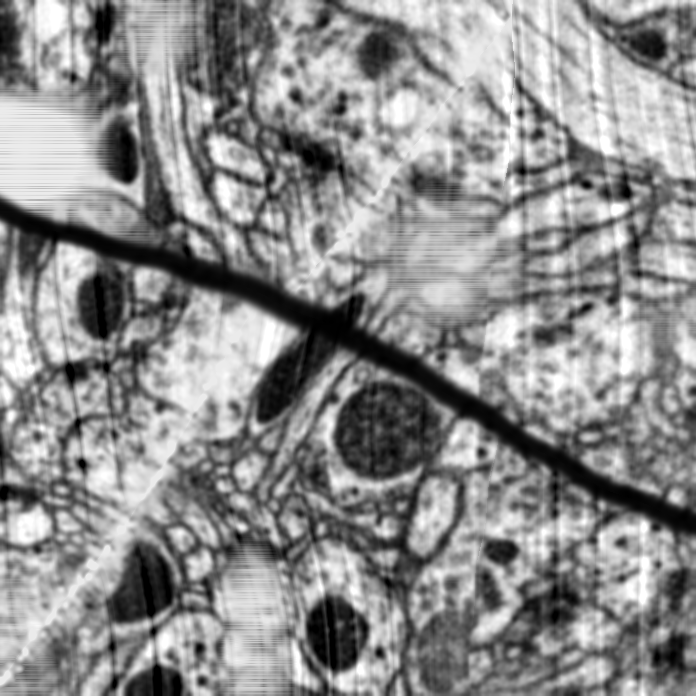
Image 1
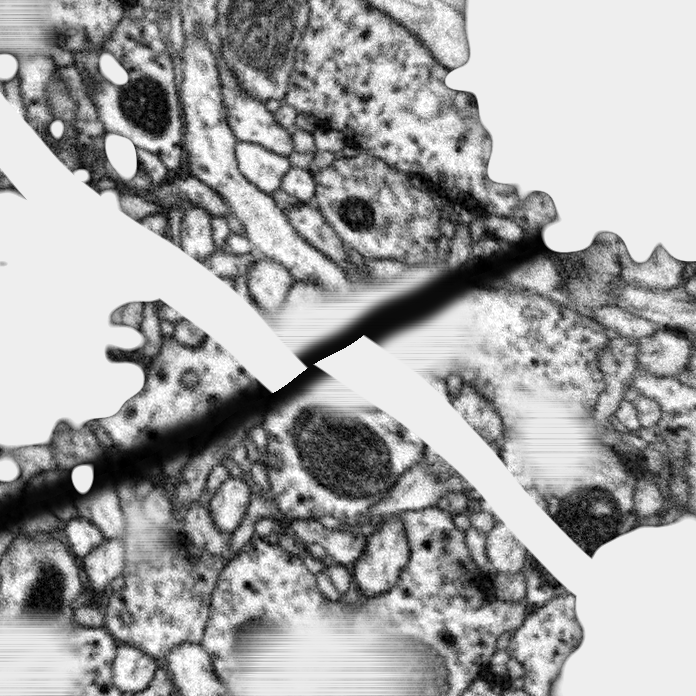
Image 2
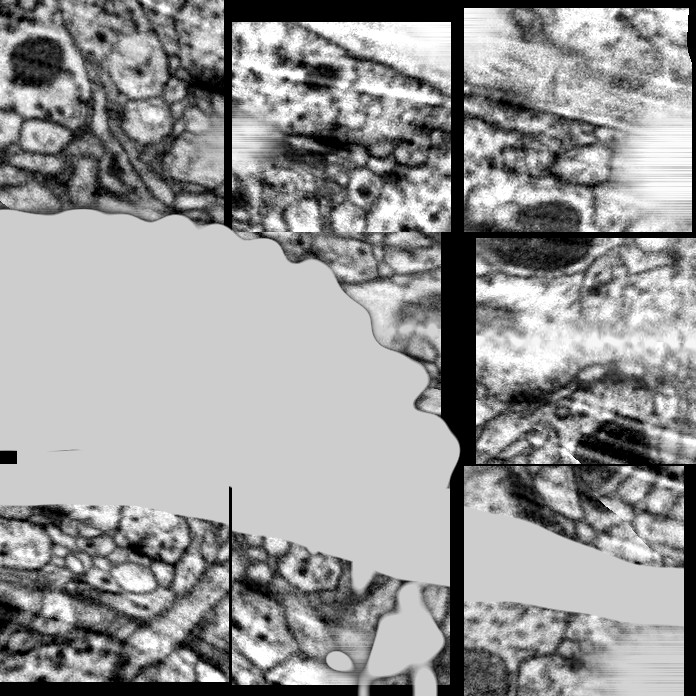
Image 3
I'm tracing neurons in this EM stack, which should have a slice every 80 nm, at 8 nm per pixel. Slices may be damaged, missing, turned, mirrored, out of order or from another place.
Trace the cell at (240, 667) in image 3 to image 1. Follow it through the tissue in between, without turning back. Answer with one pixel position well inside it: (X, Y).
(290, 660)

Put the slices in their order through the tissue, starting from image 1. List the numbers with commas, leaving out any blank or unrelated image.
1, 2, 3

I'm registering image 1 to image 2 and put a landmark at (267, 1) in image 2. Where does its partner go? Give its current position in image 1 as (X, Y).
(219, 19)

